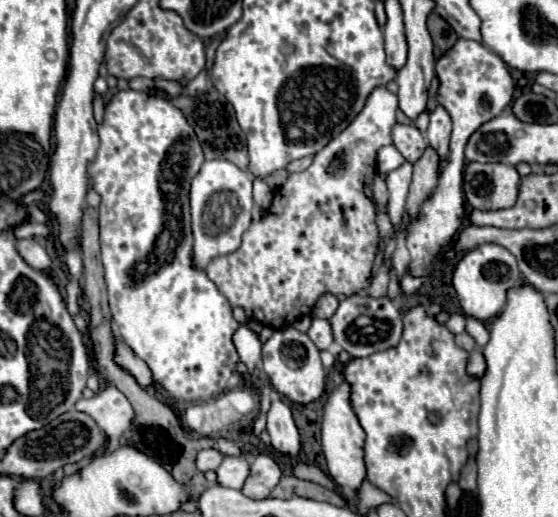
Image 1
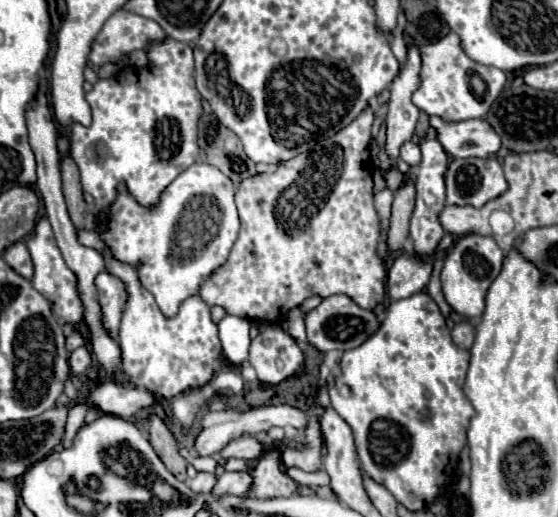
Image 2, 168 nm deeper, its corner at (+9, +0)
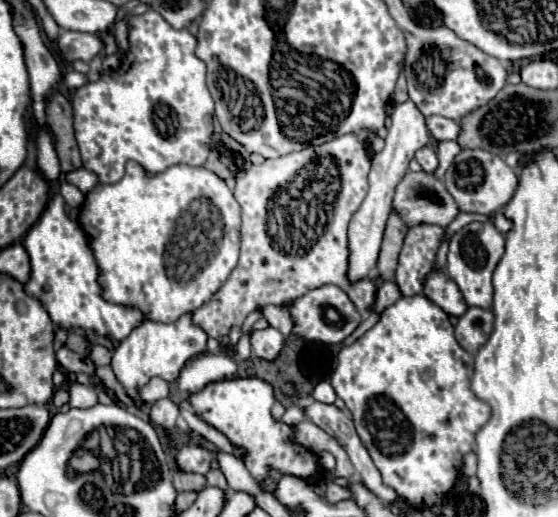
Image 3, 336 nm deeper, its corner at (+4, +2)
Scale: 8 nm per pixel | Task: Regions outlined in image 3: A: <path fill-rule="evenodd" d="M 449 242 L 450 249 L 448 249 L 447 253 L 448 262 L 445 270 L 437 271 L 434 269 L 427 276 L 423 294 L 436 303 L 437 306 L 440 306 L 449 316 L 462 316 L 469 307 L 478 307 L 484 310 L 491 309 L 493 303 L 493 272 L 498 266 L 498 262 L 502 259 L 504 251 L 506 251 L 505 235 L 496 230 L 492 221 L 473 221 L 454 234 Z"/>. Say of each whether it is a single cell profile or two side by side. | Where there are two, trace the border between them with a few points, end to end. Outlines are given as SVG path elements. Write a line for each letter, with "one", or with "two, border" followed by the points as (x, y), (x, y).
A: two, border (445, 270), (445, 273), (457, 286), (461, 296), (469, 306)

